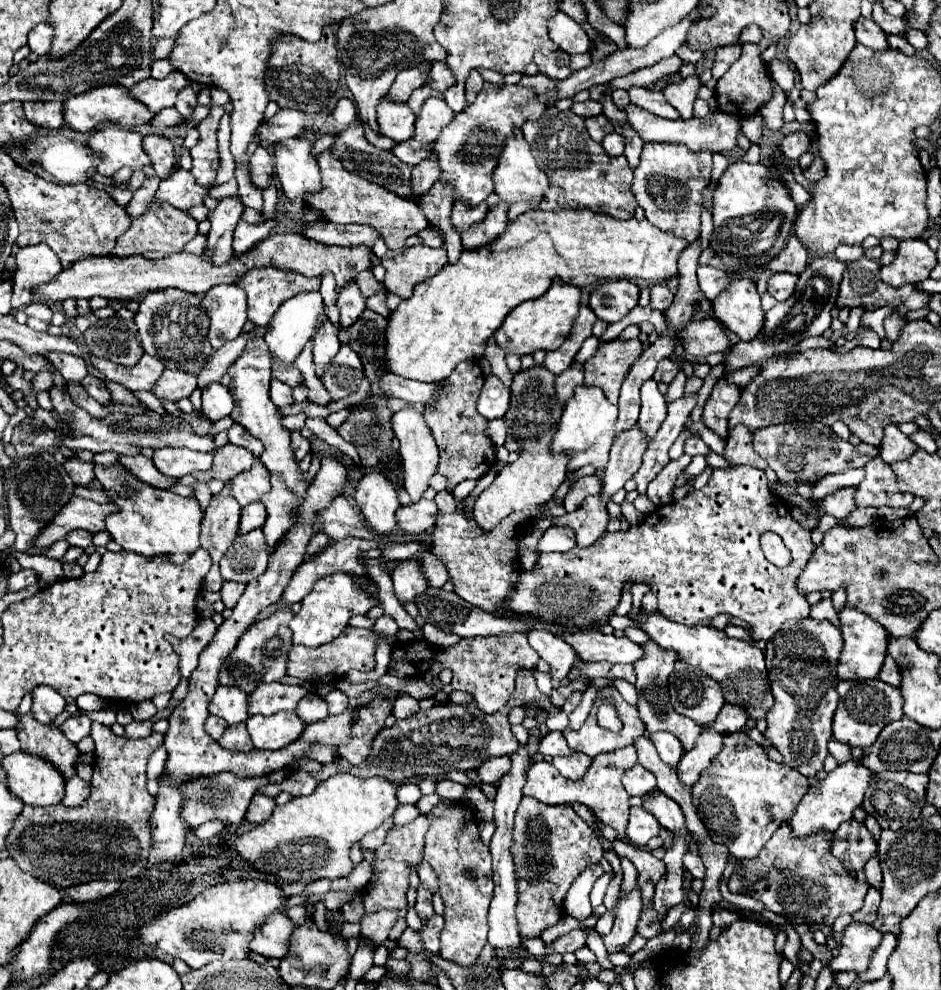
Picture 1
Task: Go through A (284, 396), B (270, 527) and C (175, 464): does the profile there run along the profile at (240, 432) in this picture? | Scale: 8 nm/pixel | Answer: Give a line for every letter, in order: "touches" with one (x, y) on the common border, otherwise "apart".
A: apart
B: touches (252, 435)
C: apart

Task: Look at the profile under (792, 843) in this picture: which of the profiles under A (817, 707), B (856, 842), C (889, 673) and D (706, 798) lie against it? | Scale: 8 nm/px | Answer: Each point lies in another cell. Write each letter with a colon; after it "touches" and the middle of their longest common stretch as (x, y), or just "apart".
A: apart
B: touches (836, 857)
C: apart
D: touches (765, 844)

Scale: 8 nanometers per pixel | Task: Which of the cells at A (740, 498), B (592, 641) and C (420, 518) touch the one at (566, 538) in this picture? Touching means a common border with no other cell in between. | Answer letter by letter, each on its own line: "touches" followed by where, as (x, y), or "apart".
A: touches (558, 551)
B: apart
C: apart

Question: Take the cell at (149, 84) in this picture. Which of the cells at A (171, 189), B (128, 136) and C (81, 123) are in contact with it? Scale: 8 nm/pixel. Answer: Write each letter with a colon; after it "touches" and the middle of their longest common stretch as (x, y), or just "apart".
A: apart
B: apart
C: touches (140, 102)

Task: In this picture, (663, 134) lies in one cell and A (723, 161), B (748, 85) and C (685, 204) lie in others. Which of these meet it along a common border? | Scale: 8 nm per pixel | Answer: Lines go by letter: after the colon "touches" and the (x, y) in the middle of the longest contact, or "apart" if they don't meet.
A: touches (719, 152)
B: touches (729, 114)
C: touches (679, 143)

